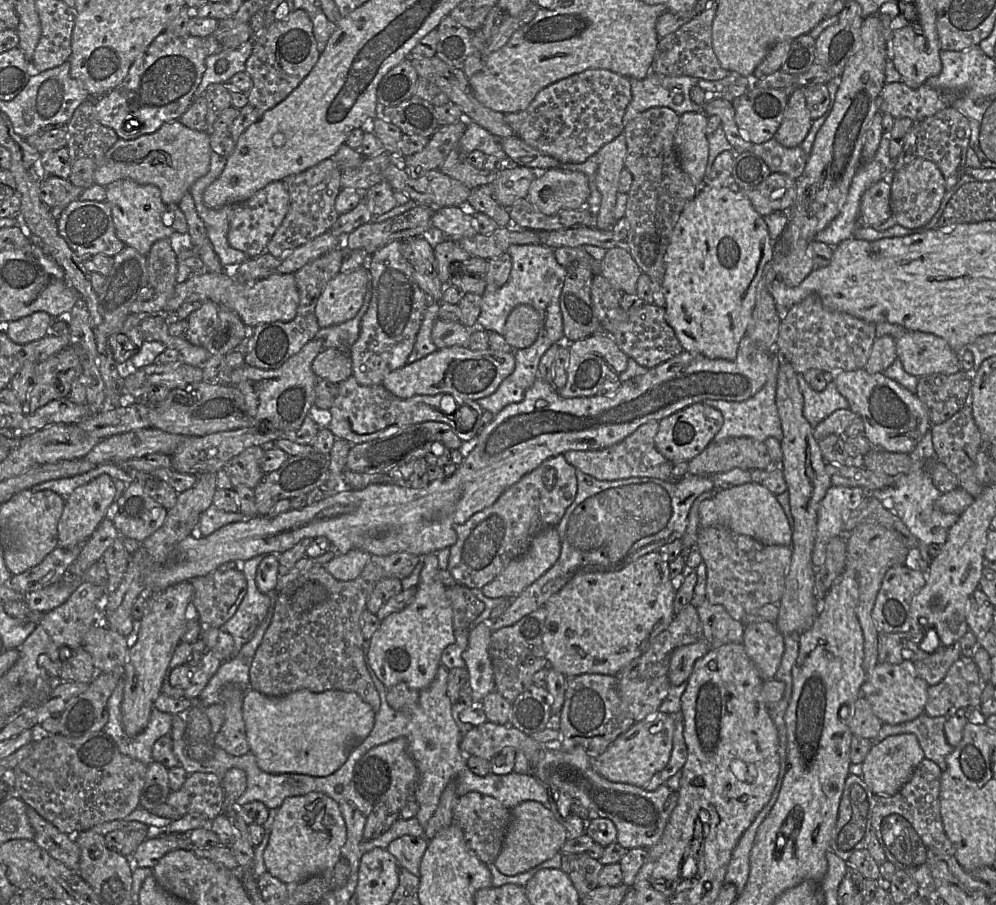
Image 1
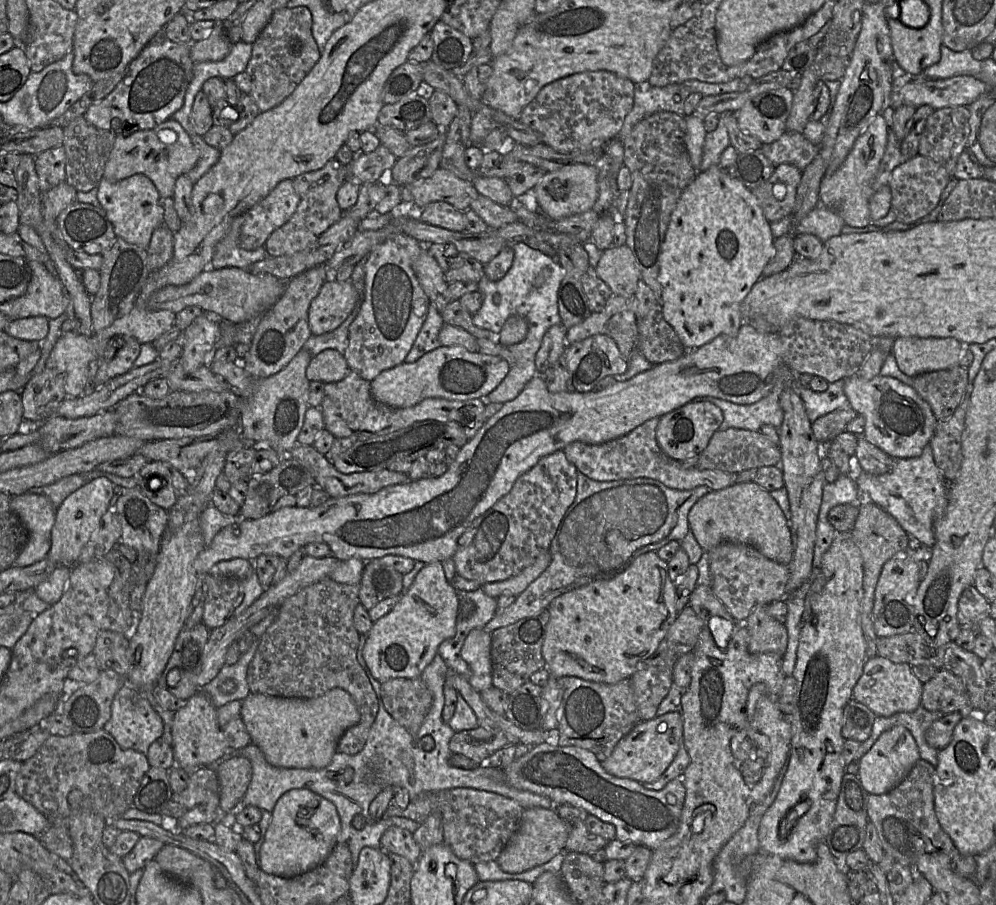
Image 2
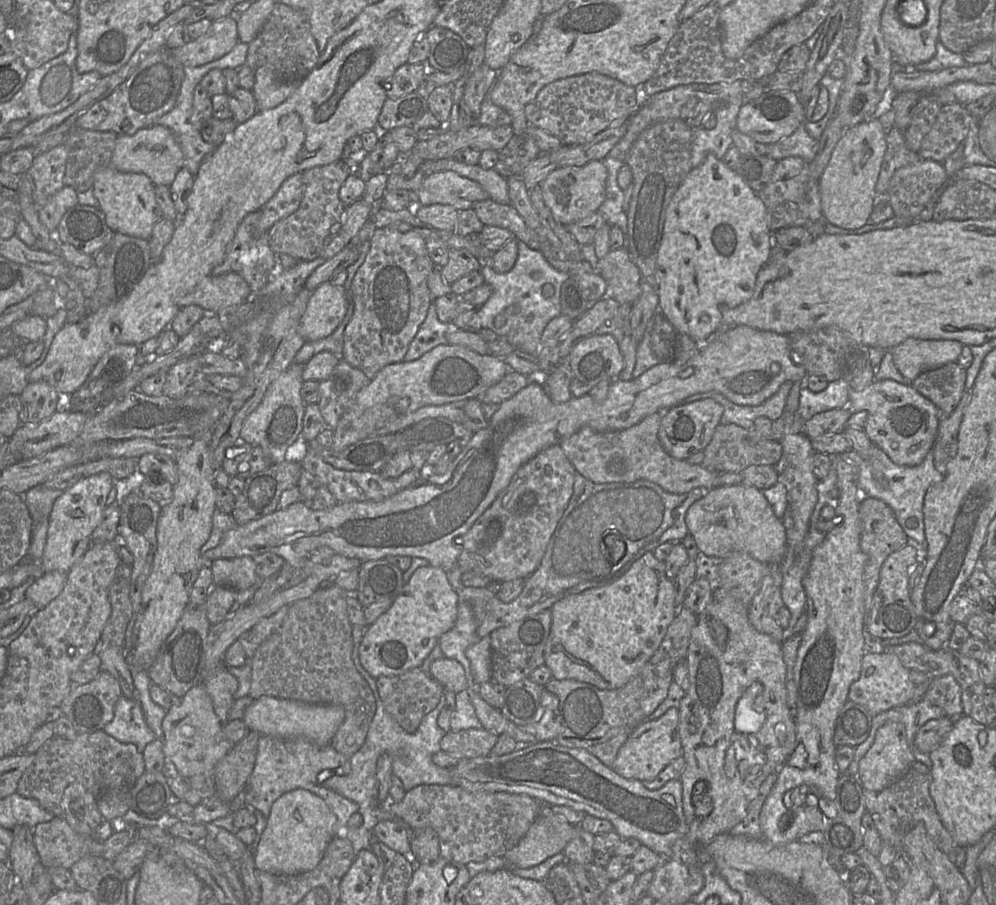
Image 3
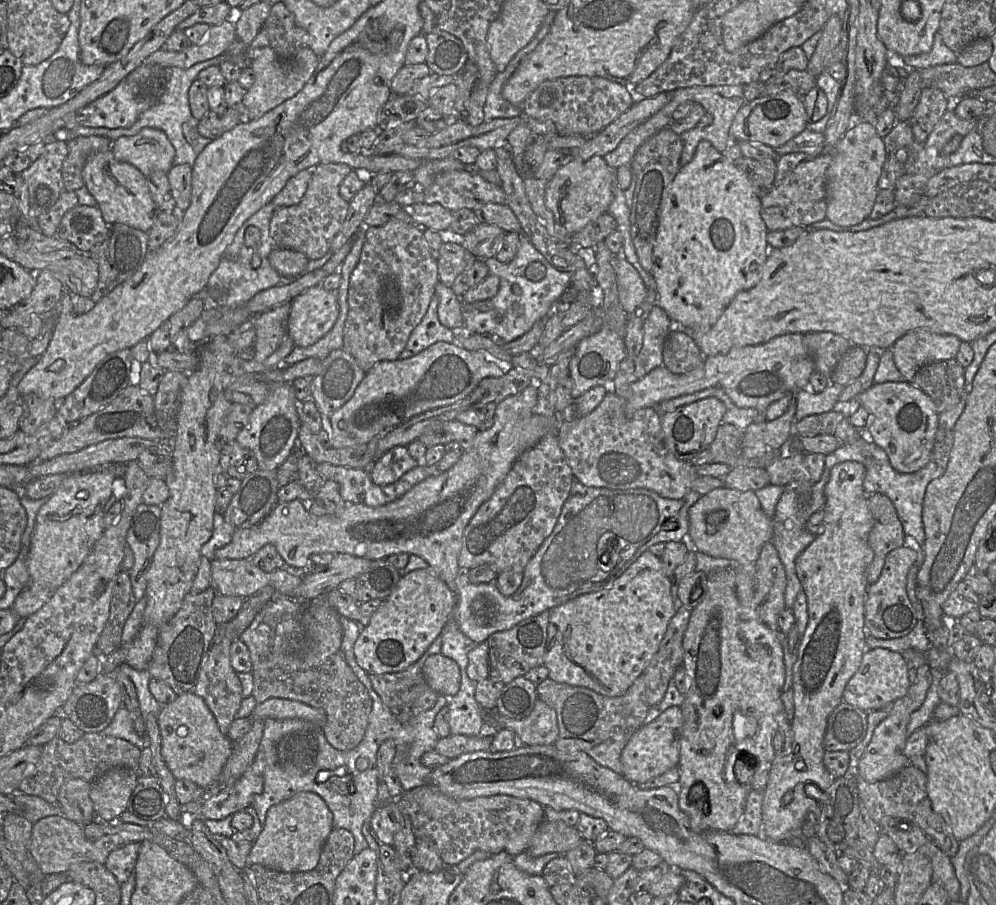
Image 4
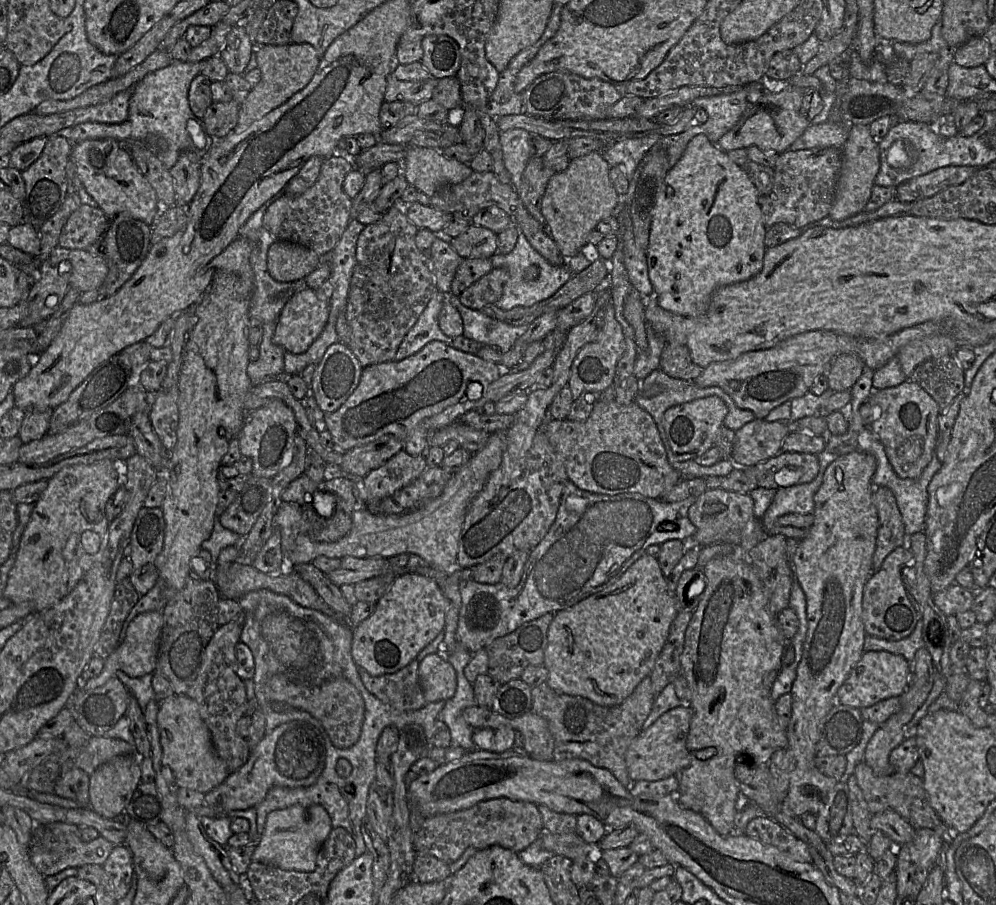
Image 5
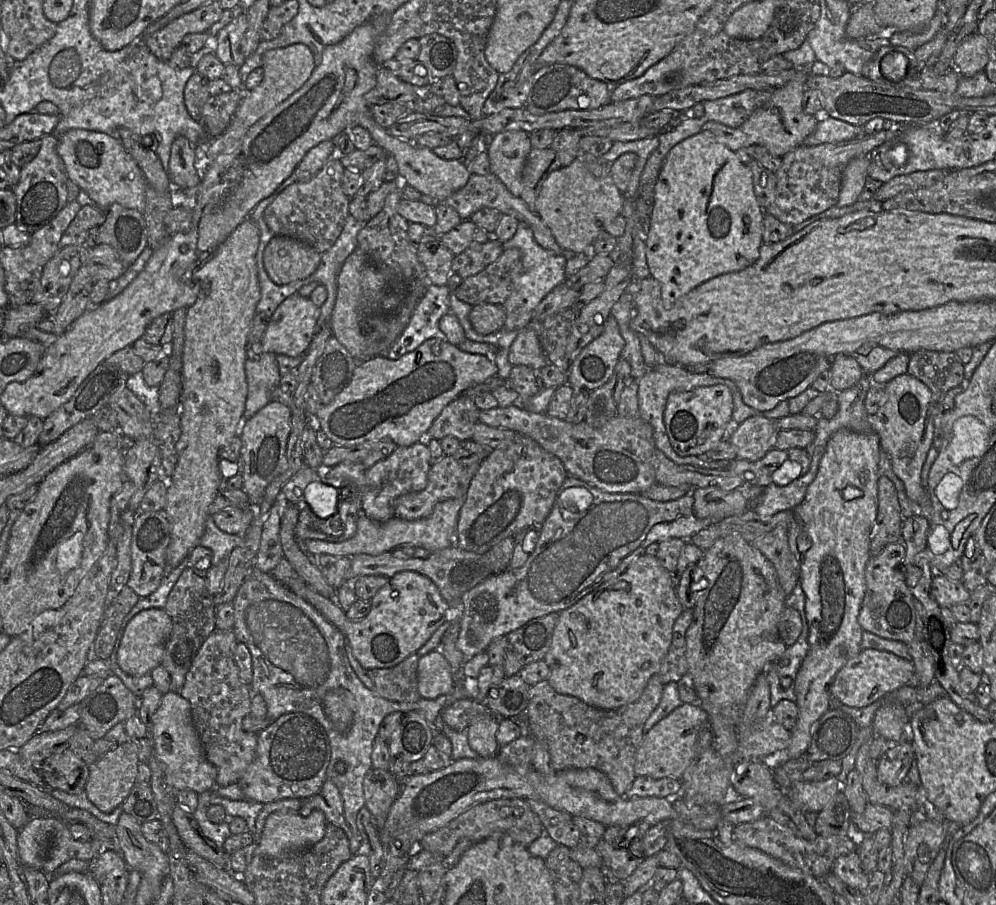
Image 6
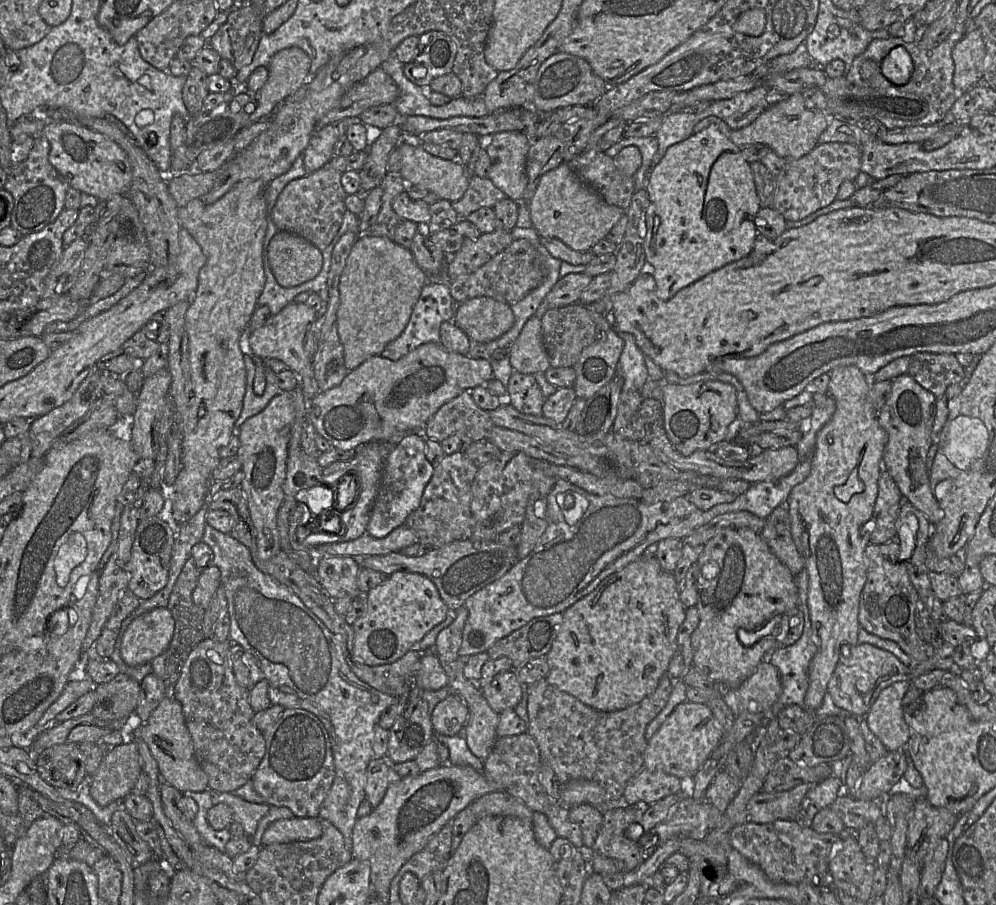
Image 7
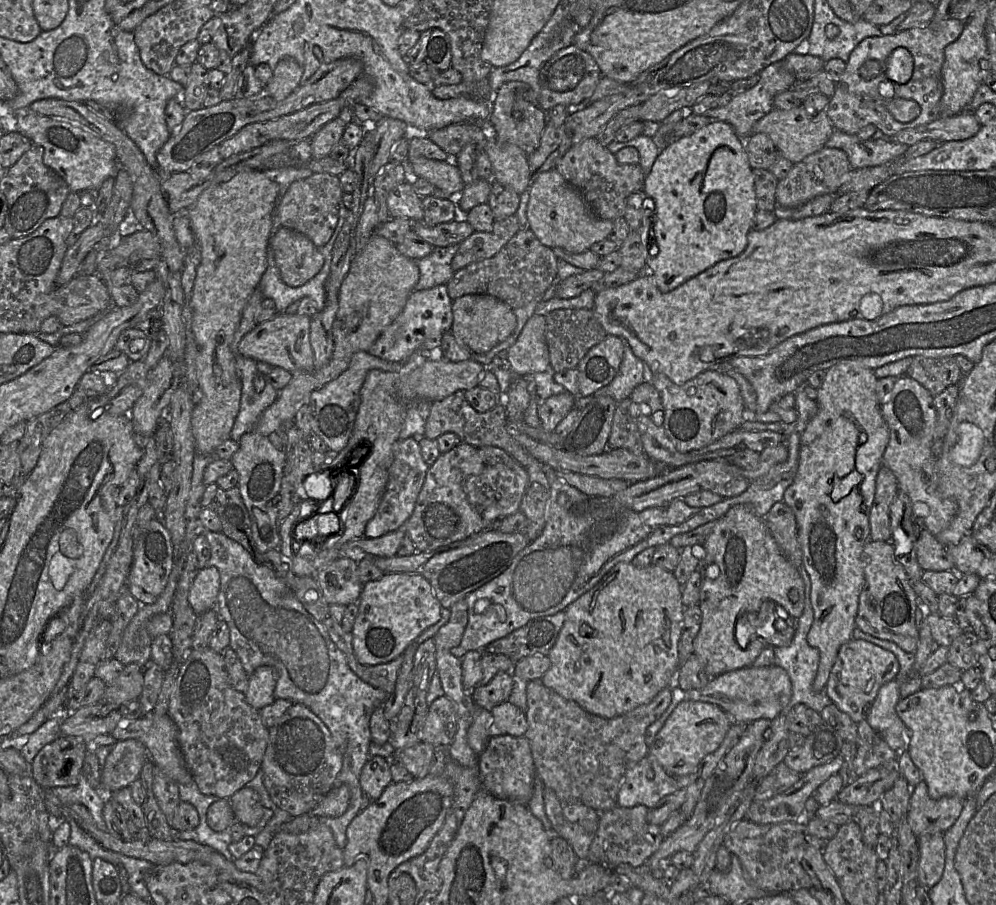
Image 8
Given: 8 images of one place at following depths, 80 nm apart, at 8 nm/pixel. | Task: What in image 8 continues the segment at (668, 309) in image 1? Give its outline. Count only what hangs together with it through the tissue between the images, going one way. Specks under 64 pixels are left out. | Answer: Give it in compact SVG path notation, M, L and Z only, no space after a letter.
M715 121L691 135L681 137L669 144L658 154L650 173L645 177L644 191L654 201L654 211L649 220L648 233L647 235L644 234L645 259L646 264L654 271L653 276L655 283L662 293L668 293L674 290L690 278L700 274L720 261L740 255L747 247L747 235L751 230L755 213L758 210L754 188L754 174L744 148L744 140L738 137L732 126L728 123Z

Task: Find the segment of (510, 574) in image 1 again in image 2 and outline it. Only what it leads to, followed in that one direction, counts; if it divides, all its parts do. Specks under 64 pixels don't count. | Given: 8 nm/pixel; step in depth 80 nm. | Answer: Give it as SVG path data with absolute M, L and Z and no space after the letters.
M545 550L537 557L533 564L524 568L517 575L503 581L485 583L480 588L486 595L493 598L498 598L503 594L517 597L545 571L550 562L551 554L549 550Z

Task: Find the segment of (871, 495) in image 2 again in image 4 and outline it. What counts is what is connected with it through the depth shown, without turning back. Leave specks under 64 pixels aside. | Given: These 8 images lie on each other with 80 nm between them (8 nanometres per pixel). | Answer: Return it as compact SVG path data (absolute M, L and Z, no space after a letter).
M861 431L861 438L857 442L842 443L834 452L826 455L823 473L844 461L856 461L861 463L866 468L866 475L863 481L866 494L881 493L886 495L897 511L905 535L913 537L923 548L925 533L922 513L926 488L932 480L943 475L945 470L939 467L932 457L930 461L917 472L910 474L899 473L891 466L886 452L871 441L868 431Z

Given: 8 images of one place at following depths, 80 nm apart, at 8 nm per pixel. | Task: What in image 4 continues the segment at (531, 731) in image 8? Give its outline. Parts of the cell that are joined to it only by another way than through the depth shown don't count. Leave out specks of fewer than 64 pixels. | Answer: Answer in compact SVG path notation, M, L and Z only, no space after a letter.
M642 673L630 688L621 696L607 697L589 688L557 683L546 678L537 685L538 698L553 708L557 715L558 737L554 747L563 753L585 752L599 765L622 775L620 757L622 750L632 735L643 725L648 714L649 706L646 702L646 678Z

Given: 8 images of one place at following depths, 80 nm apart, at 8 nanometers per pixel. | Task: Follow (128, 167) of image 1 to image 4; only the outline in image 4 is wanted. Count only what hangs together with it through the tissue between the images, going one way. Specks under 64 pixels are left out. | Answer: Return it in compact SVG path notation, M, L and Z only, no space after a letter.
M151 127L134 136L119 137L112 152L115 159L135 166L146 177L157 170L168 173L175 157L175 148L166 133Z

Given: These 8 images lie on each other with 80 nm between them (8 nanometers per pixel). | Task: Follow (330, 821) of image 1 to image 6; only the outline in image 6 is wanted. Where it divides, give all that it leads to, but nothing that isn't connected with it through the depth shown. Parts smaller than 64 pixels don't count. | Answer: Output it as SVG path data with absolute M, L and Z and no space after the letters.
M318 809L312 810L308 817L302 817L298 812L274 812L266 818L265 826L254 855L276 857L288 852L303 852L324 838L327 823L325 814Z

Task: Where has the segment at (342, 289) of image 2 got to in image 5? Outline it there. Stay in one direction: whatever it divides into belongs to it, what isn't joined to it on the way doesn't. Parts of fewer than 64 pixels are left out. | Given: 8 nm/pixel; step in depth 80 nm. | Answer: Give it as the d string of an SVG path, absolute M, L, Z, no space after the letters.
M304 286L282 308L273 341L286 352L301 354L321 334L328 317L329 302L319 300L315 290Z

